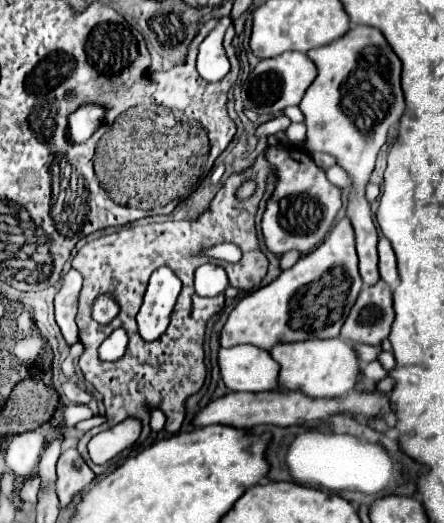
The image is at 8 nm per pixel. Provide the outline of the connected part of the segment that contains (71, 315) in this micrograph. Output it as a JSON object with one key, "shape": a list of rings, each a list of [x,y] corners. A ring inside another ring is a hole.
{"shape":[[[69,270],[63,276],[63,286],[55,296],[55,320],[63,332],[65,342],[71,346],[79,340],[79,330],[75,324],[75,314],[77,314],[77,296],[81,292],[83,278],[77,270]]]}

